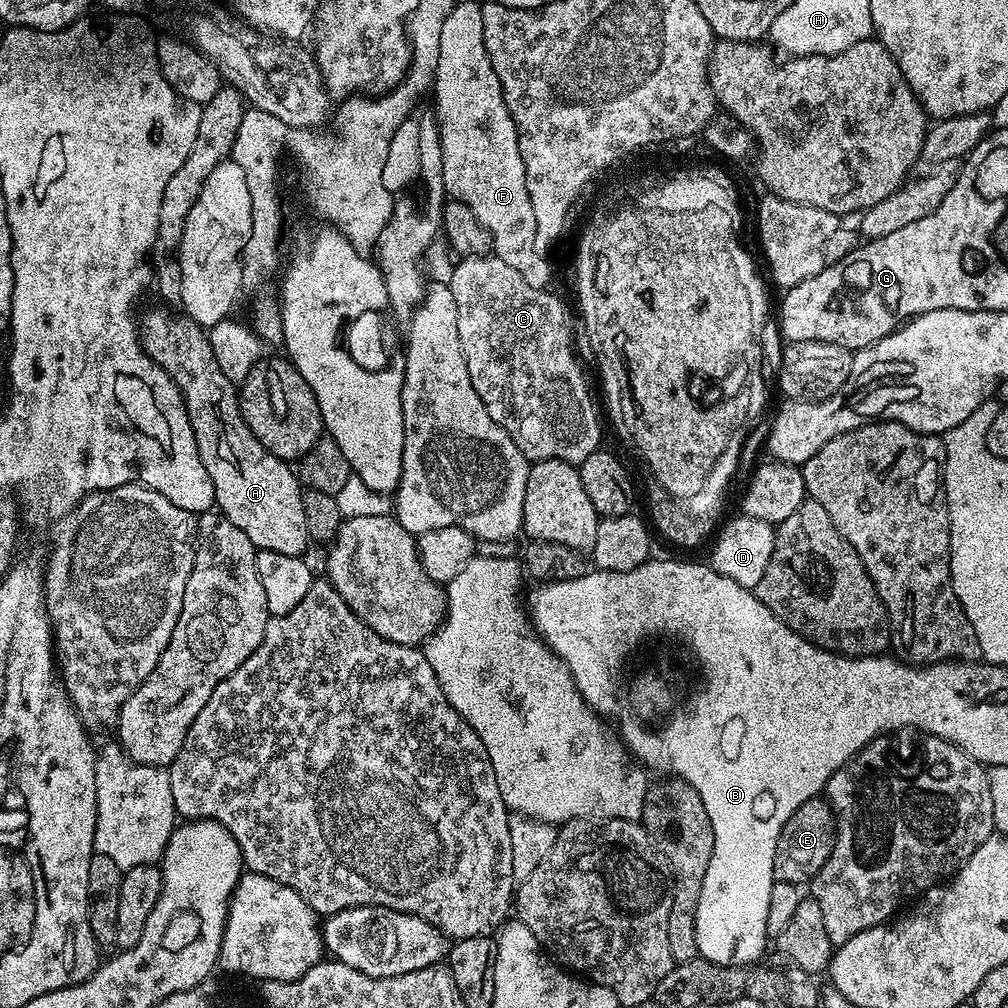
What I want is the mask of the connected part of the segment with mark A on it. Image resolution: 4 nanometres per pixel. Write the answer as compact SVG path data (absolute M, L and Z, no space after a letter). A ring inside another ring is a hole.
M159 307L139 317L140 344L147 356L159 368L166 370L166 374L170 374L184 399L202 466L206 466L206 474L210 474L210 482L214 482L215 507L221 516L234 522L234 526L238 526L238 530L242 530L242 534L250 538L257 550L303 557L308 544L310 545L310 537L306 526L304 492L293 465L270 454L270 450L266 450L266 446L262 446L262 442L258 442L258 438L254 438L254 434L246 426L240 413L237 385L222 372L221 366L218 366L209 333L195 324L189 316L177 314L172 317L167 307Z

